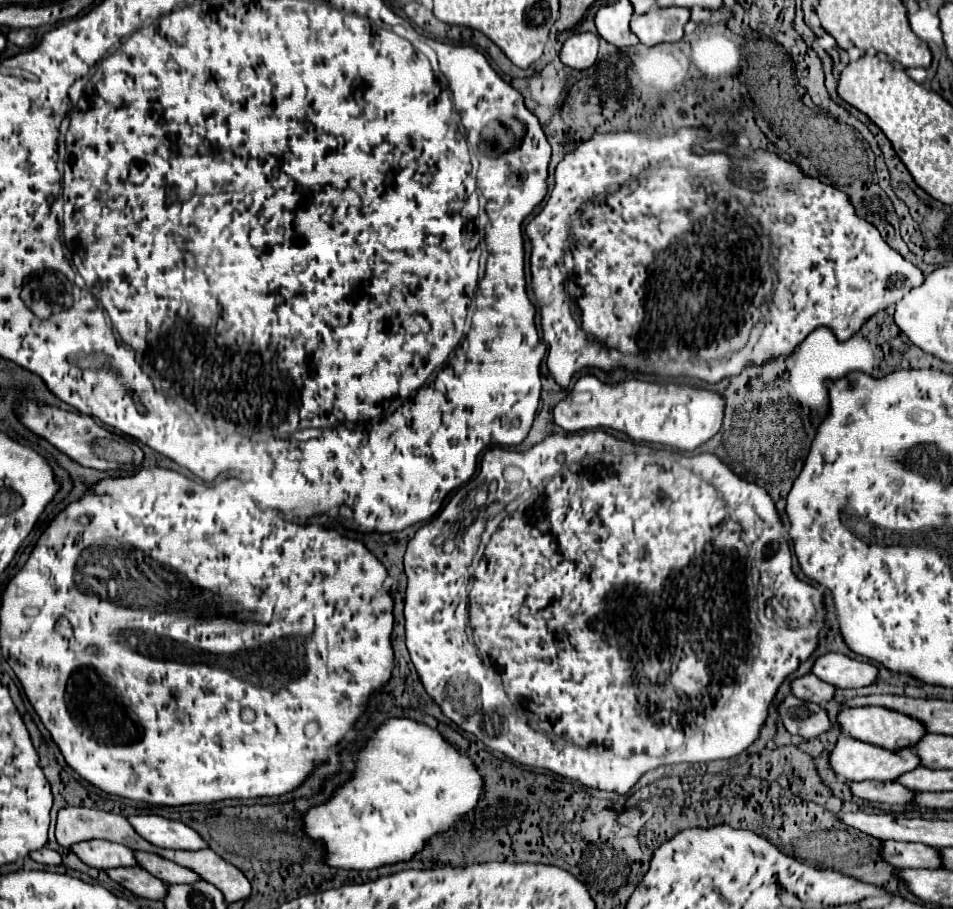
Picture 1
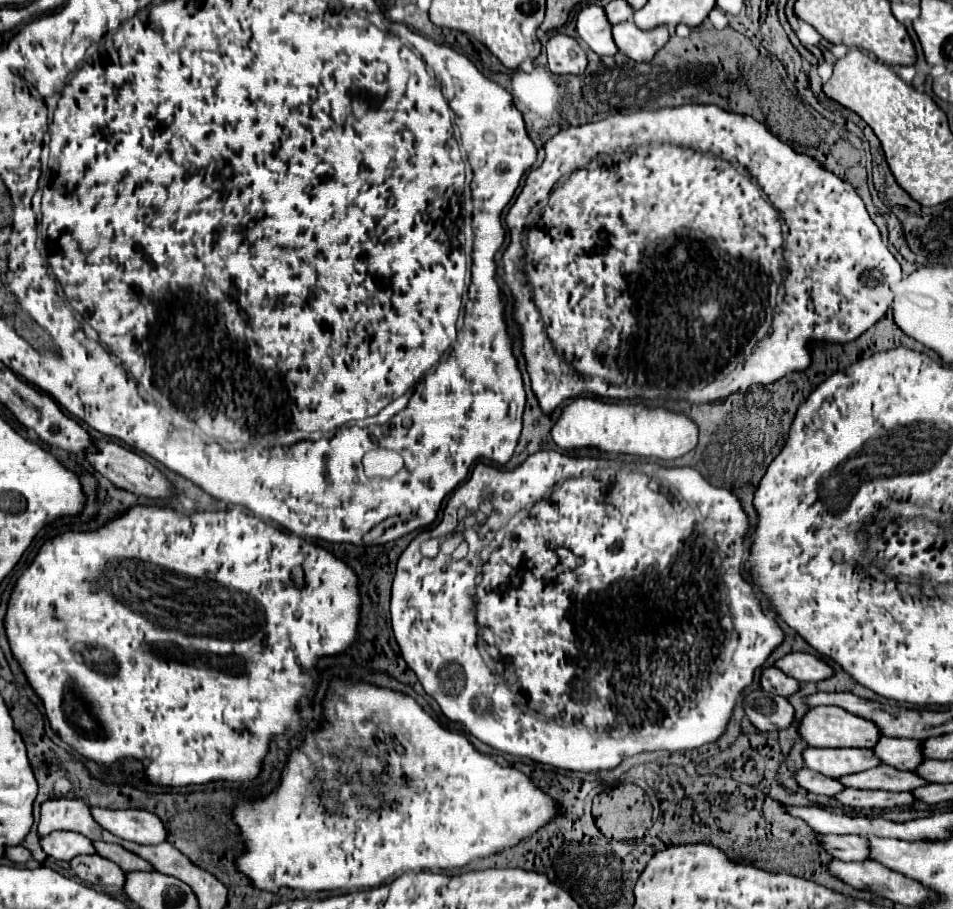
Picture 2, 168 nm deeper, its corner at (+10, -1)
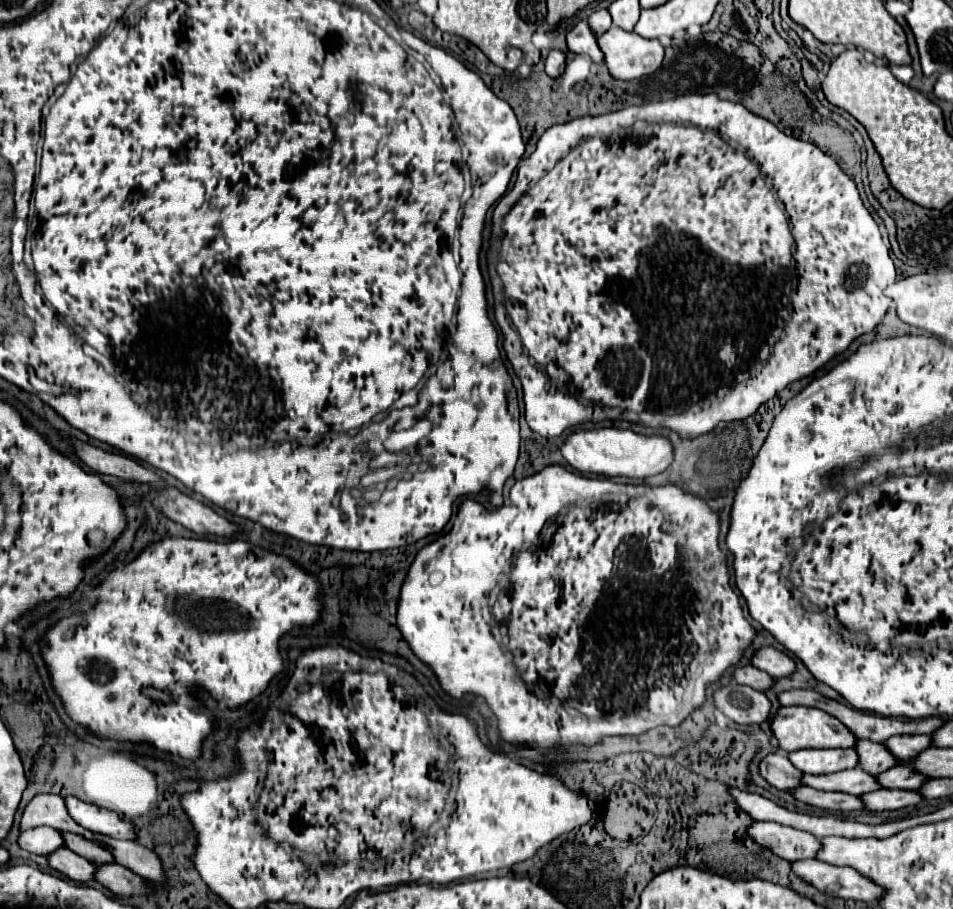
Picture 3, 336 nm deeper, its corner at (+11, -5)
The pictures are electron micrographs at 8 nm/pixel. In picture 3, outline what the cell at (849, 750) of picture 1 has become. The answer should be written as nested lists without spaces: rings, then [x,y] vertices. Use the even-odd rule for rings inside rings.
[[[805,748],[789,754],[791,764],[805,772],[805,774],[831,774],[847,768],[859,766],[857,754],[853,748],[827,748],[827,750],[815,750]]]

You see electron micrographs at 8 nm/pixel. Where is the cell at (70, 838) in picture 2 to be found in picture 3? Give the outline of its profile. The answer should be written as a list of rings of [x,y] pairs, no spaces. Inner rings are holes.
[[[41,826],[41,828],[21,832],[17,838],[17,844],[27,852],[47,856],[53,850],[57,850],[59,846],[63,846],[63,838],[57,830],[53,830],[49,826]]]

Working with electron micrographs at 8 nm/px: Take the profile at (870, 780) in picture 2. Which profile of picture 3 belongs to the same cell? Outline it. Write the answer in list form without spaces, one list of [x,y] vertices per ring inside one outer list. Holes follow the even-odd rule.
[[[851,768],[851,770],[845,770],[845,772],[833,772],[833,774],[823,774],[823,776],[803,774],[801,782],[803,782],[803,786],[811,786],[811,788],[817,788],[817,790],[847,792],[847,794],[855,794],[855,796],[881,788],[877,784],[875,776],[867,774],[861,768]]]

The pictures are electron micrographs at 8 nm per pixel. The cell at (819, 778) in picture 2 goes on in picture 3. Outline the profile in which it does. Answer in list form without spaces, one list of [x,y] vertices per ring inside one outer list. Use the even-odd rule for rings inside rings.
[[[783,752],[767,754],[765,758],[761,758],[759,774],[779,790],[801,786],[801,772],[789,762],[789,758]]]

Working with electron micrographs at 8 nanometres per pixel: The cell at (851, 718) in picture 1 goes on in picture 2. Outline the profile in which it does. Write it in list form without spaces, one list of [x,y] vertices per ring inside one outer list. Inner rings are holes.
[[[834,706],[810,708],[798,732],[810,746],[818,746],[818,748],[874,748],[878,744],[878,738],[882,738],[874,722],[866,718],[858,718],[856,714],[848,714],[846,710],[834,708]]]

